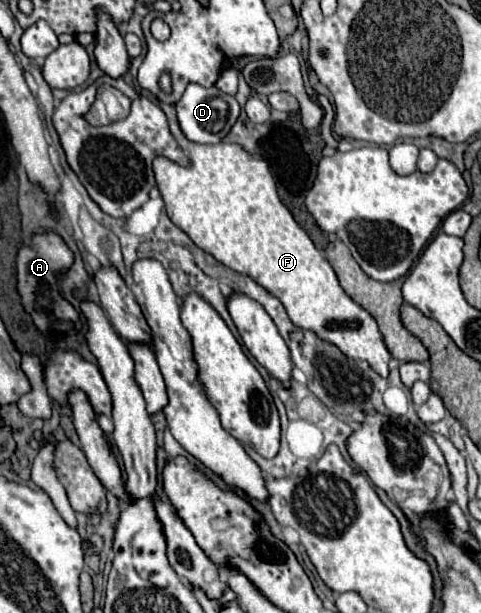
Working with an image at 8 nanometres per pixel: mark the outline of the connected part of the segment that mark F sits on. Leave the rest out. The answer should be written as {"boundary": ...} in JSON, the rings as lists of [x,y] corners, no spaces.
{"boundary":[[[159,102],[161,110],[165,112],[169,120],[171,134],[179,142],[183,154],[189,158],[187,166],[179,166],[173,160],[165,156],[157,156],[153,160],[153,170],[157,178],[157,188],[165,200],[167,216],[175,226],[179,226],[199,248],[213,254],[221,264],[227,268],[251,276],[255,282],[259,282],[263,288],[267,288],[273,296],[277,296],[291,322],[303,330],[313,330],[319,338],[333,342],[345,356],[353,360],[367,360],[369,366],[383,378],[387,378],[389,368],[387,362],[391,358],[383,336],[379,332],[379,326],[375,318],[361,308],[357,302],[353,302],[345,290],[341,288],[337,274],[333,266],[327,262],[327,258],[315,248],[309,234],[295,222],[293,214],[285,208],[285,204],[279,200],[273,174],[269,170],[269,164],[263,158],[253,156],[239,144],[195,144],[187,140],[179,128],[175,106]]]}

